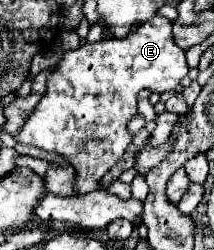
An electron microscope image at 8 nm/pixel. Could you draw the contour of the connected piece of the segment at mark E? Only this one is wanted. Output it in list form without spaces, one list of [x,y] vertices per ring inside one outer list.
[[[154,16],[152,20],[140,24],[138,30],[130,32],[126,38],[106,38],[94,44],[84,44],[60,58],[56,70],[48,78],[46,94],[26,120],[24,130],[16,134],[16,140],[20,144],[34,144],[42,150],[62,154],[78,172],[74,192],[88,194],[98,188],[102,176],[122,158],[126,146],[132,142],[132,134],[126,126],[138,114],[138,92],[142,88],[160,90],[160,94],[174,90],[184,80],[188,70],[184,50],[172,40],[172,24],[162,16]]]

